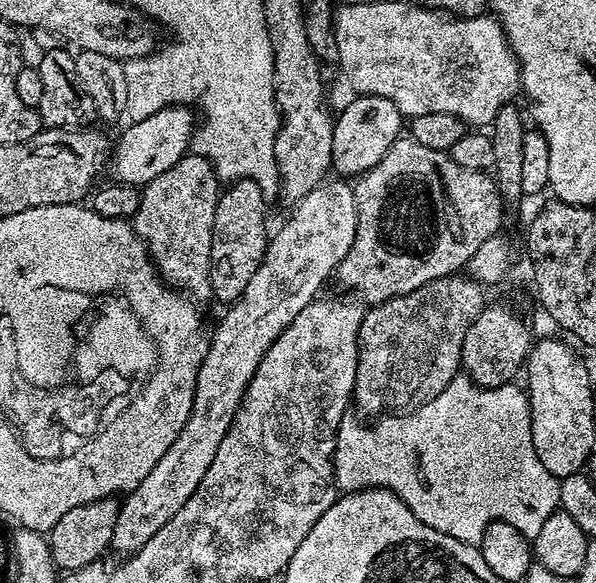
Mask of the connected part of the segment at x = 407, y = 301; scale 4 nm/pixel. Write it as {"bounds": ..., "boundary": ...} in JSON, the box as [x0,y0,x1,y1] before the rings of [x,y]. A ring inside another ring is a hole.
{"bounds":[352,275,488,419],"boundary":[[[455,275],[441,277],[416,291],[408,291],[408,295],[393,297],[367,308],[358,336],[358,366],[352,398],[356,409],[358,405],[357,412],[377,419],[383,415],[409,413],[436,399],[436,395],[440,395],[440,391],[444,391],[444,387],[459,376],[464,335],[468,335],[468,327],[472,327],[476,315],[480,315],[488,301],[482,293],[485,293],[483,286],[477,281],[470,280],[466,275]]]}

